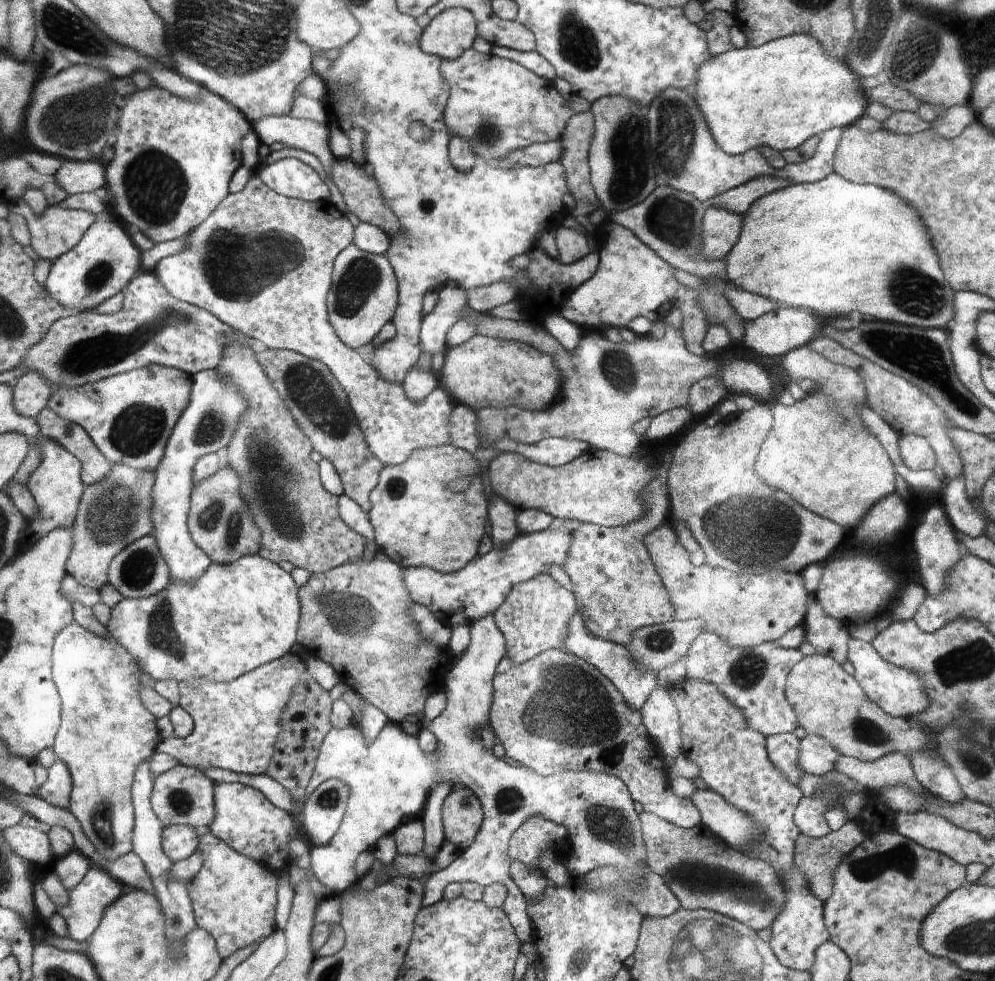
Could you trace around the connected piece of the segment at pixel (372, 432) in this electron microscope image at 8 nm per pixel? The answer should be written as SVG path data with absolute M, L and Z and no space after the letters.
M256 171L240 192L230 193L206 222L189 233L187 249L163 258L155 273L176 298L212 311L250 338L264 342L269 349L293 350L323 362L345 390L372 452L385 465L401 465L419 450L451 442L448 418L452 404L448 394L440 388L440 382L423 400L409 397L403 381L389 379L366 363L360 354L339 339L330 324L326 297L332 282L333 262L341 250L351 245L352 232L355 232L352 225L332 202L312 202L279 195Z

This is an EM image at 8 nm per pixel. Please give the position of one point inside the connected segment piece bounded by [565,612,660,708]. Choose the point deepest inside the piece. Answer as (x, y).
(636, 681)

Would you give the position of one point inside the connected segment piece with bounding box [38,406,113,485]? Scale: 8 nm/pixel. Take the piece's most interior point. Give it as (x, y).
(96, 465)

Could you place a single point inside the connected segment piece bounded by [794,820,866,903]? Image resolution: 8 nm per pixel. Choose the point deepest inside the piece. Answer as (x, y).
(819, 858)

